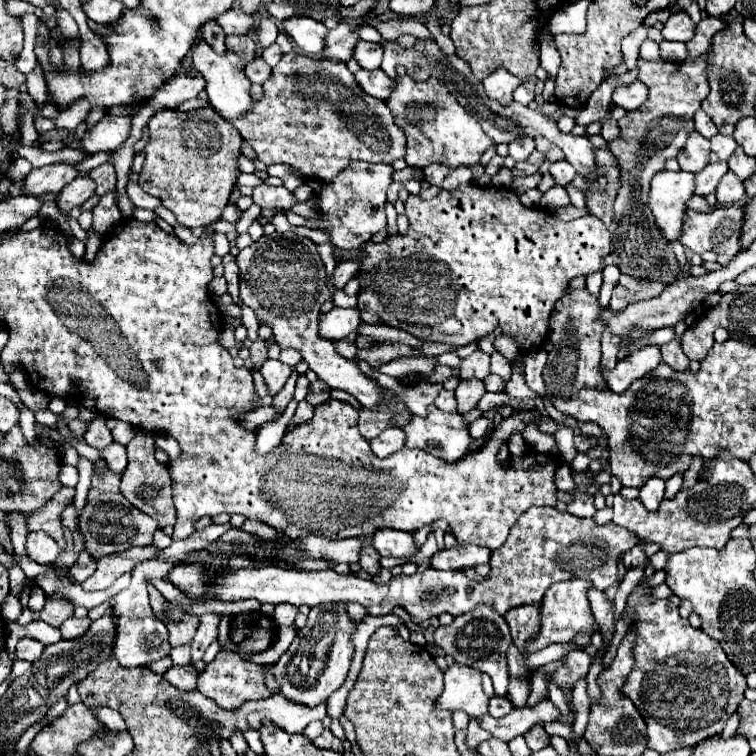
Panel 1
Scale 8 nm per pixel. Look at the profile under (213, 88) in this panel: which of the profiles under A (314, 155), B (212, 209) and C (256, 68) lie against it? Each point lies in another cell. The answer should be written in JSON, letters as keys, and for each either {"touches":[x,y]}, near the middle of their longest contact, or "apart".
{"A":{"touches":[243,115]},"B":{"touches":[219,113]},"C":{"touches":[246,74]}}

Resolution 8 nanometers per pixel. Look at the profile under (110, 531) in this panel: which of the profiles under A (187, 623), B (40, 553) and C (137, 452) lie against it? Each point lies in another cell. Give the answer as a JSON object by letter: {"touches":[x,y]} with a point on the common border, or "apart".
{"A":"apart","B":"apart","C":{"touches":[136,506]}}

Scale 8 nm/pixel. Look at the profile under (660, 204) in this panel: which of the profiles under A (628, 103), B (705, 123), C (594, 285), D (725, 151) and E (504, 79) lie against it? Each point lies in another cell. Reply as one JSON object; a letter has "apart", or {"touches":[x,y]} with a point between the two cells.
{"A":"apart","B":"apart","C":"apart","D":"apart","E":"apart"}

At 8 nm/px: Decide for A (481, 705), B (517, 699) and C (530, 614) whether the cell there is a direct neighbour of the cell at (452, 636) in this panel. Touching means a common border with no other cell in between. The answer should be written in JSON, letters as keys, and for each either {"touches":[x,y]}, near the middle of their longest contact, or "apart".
{"A":{"touches":[469,666]},"B":{"touches":[508,687]},"C":{"touches":[509,629]}}

